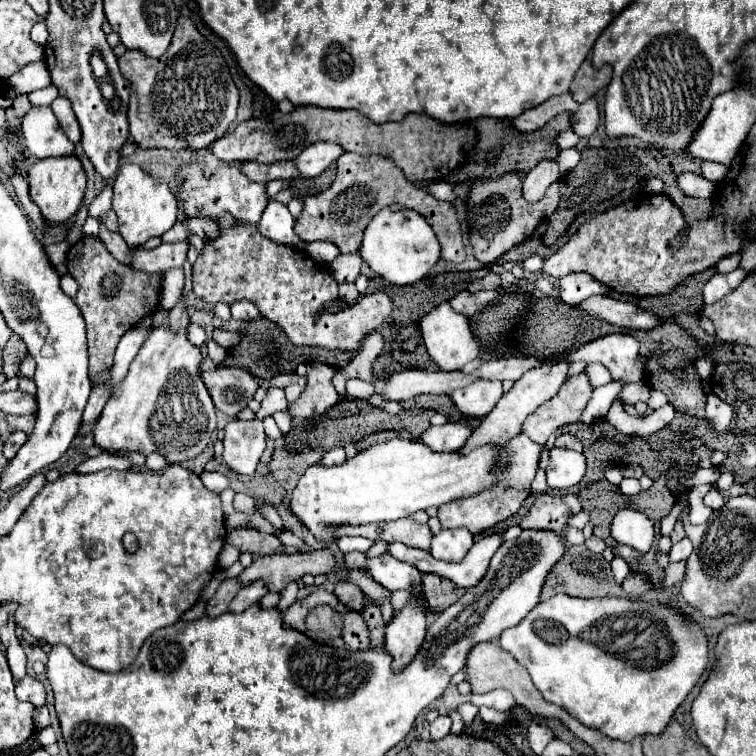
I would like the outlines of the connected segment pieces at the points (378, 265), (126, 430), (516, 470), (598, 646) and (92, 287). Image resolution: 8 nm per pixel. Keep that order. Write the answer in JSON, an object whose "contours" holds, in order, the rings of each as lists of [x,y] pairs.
{"contours":[[[[384,208],[368,224],[360,256],[378,276],[390,284],[404,286],[424,278],[434,268],[434,264],[440,260],[440,242],[432,226],[418,212],[406,208]]],[[[182,298],[170,310],[170,326],[154,328],[148,340],[142,344],[126,378],[112,390],[112,398],[106,402],[96,426],[94,426],[94,442],[98,448],[106,452],[140,452],[144,456],[158,452],[166,458],[168,464],[182,464],[194,456],[198,456],[212,440],[216,430],[216,408],[200,380],[200,350],[188,342],[186,326],[190,324],[188,304]]],[[[526,434],[516,436],[514,440],[510,440],[500,454],[500,464],[502,464],[502,478],[490,486],[488,490],[482,490],[474,496],[462,498],[462,500],[452,500],[450,504],[442,504],[437,510],[437,517],[444,528],[468,528],[472,534],[480,534],[486,532],[490,528],[494,528],[498,522],[510,518],[512,514],[518,512],[520,504],[528,498],[530,494],[530,484],[536,476],[538,470],[538,460],[540,460],[540,452],[542,446],[536,444],[534,440],[530,440]]],[[[556,594],[556,596],[536,604],[518,626],[508,628],[506,634],[500,636],[500,646],[504,650],[508,650],[512,656],[516,656],[516,660],[520,660],[522,666],[526,666],[534,686],[542,692],[542,696],[548,702],[564,708],[570,716],[578,718],[588,728],[596,728],[596,730],[604,732],[606,736],[610,736],[614,740],[622,740],[622,742],[630,742],[634,736],[662,734],[666,730],[666,726],[670,724],[676,708],[684,702],[688,692],[698,684],[698,680],[702,678],[702,674],[708,666],[706,632],[694,618],[686,616],[686,612],[680,606],[670,606],[670,604],[660,604],[660,602],[646,602],[646,600],[624,600],[624,598],[614,598],[614,596],[584,600],[584,598],[572,598],[572,596],[566,596],[566,594]]],[[[98,236],[80,238],[66,256],[68,274],[78,282],[78,294],[74,298],[82,312],[88,334],[88,356],[90,356],[90,376],[106,370],[114,362],[116,344],[120,338],[134,328],[142,318],[152,316],[156,304],[160,304],[162,274],[148,274],[134,270],[130,266],[118,264]]]]}

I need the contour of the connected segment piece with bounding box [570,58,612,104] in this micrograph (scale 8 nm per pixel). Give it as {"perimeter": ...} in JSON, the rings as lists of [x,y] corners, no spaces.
{"perimeter":[[[586,58],[584,64],[580,66],[580,70],[578,70],[572,86],[570,86],[570,94],[572,94],[572,98],[578,104],[582,104],[588,98],[596,96],[602,88],[606,88],[608,82],[610,82],[610,78],[612,78],[612,70],[608,66],[596,70],[596,68],[592,68],[590,58]]]}

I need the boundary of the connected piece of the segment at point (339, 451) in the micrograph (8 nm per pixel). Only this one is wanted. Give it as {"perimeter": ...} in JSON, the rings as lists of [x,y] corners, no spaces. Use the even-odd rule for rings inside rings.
{"perimeter":[[[340,446],[340,448],[334,448],[334,450],[326,452],[324,458],[322,458],[322,464],[342,464],[342,460],[346,460],[346,452]]]}

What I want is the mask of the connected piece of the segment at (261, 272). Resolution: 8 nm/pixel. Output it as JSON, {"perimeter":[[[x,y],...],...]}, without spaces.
{"perimeter":[[[220,216],[218,218],[220,226],[222,226],[222,234],[216,240],[206,242],[204,252],[198,256],[196,264],[194,264],[194,294],[198,294],[204,302],[208,304],[218,304],[218,302],[236,302],[236,300],[252,300],[260,314],[266,316],[268,320],[274,320],[280,328],[284,324],[284,320],[292,322],[296,318],[316,318],[316,314],[320,312],[320,308],[328,302],[338,300],[338,282],[332,278],[332,274],[328,272],[328,268],[318,270],[316,262],[310,260],[303,251],[284,246],[284,244],[276,244],[274,240],[266,240],[258,228],[254,224],[242,224],[238,220],[232,220],[232,216]]]}

